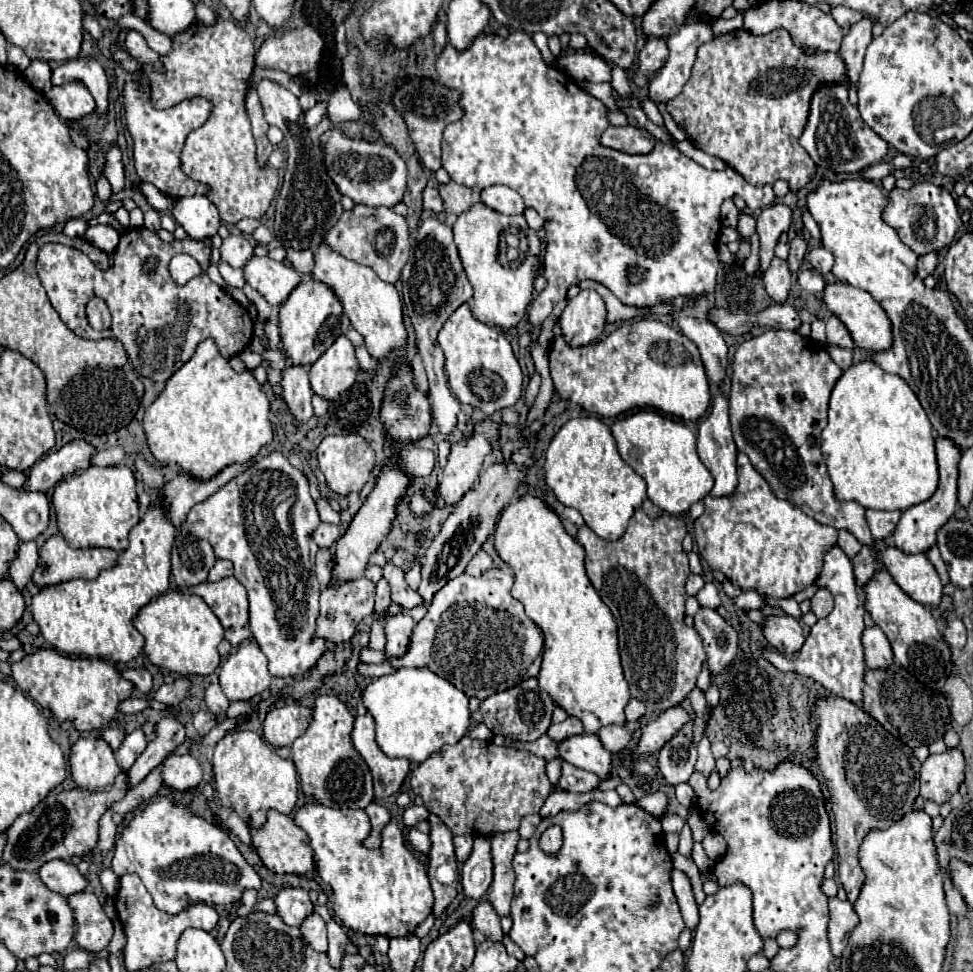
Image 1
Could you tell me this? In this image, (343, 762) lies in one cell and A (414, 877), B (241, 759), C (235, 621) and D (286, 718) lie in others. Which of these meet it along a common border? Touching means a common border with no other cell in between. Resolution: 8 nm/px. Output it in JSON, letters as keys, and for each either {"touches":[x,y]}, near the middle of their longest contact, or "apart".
{"A":{"touches":[337,807]},"B":{"touches":[296,772]},"C":"apart","D":{"touches":[306,729]}}

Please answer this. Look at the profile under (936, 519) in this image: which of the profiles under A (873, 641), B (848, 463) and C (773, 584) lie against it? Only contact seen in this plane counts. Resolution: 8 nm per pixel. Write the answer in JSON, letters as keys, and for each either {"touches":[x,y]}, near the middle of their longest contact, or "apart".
{"A":"apart","B":{"touches":[938,478]},"C":"apart"}

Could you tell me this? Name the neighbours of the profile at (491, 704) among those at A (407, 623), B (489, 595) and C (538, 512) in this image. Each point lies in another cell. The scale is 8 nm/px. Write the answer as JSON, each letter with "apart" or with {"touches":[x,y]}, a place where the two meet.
{"A":"apart","B":{"touches":[509,687]},"C":{"touches":[545,691]}}

